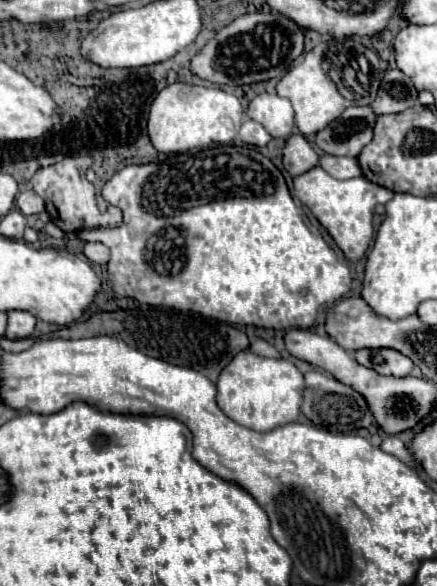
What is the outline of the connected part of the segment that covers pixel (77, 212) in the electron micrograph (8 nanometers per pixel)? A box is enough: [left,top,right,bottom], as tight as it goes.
[30,157,122,233]

